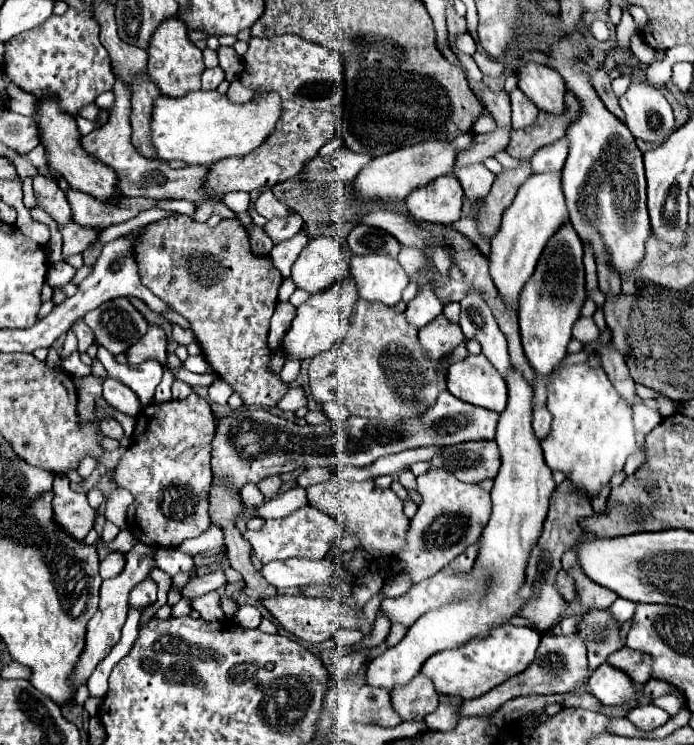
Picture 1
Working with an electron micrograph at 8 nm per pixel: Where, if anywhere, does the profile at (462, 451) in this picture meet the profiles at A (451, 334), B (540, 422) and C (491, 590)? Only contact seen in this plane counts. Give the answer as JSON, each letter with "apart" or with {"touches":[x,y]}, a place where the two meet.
{"A":"apart","B":"apart","C":{"touches":[500,458]}}

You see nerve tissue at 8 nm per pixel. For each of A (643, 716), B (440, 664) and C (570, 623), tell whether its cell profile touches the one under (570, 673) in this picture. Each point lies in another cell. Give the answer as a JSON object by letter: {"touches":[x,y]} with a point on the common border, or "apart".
{"A":"apart","B":{"touches":[511,677]},"C":{"touches":[560,634]}}

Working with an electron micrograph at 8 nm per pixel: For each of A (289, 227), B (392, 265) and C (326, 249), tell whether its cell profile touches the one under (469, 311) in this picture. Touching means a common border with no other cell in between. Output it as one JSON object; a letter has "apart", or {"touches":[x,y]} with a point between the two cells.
{"A":"apart","B":"apart","C":"apart"}

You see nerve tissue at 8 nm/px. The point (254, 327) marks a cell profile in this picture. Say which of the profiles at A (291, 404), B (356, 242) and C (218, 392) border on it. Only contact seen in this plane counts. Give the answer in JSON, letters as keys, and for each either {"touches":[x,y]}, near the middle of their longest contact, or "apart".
{"A":{"touches":[282,397]},"B":"apart","C":{"touches":[226,382]}}

